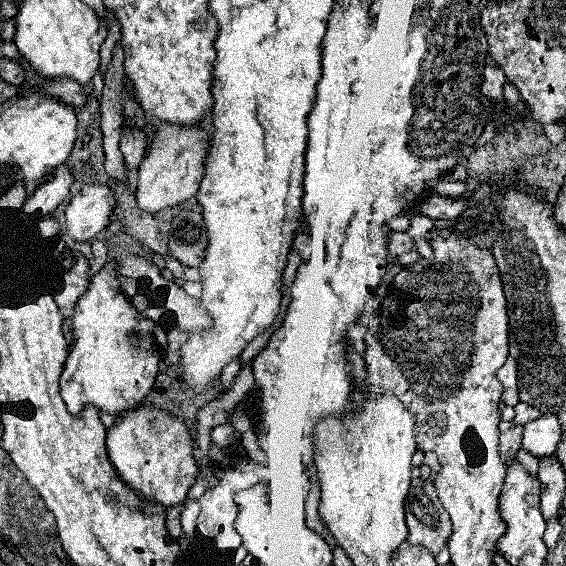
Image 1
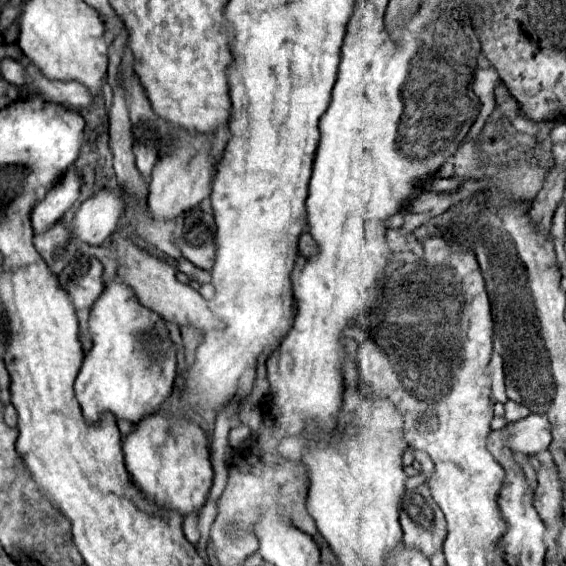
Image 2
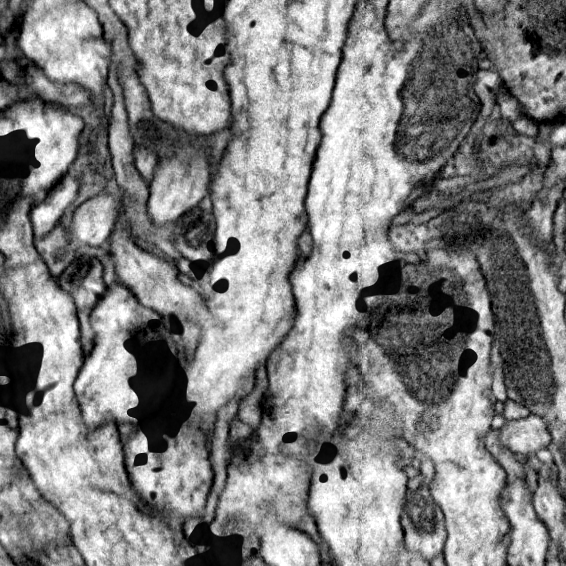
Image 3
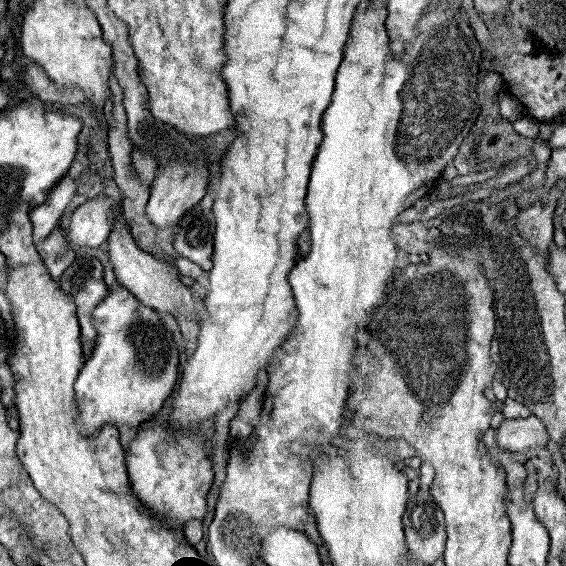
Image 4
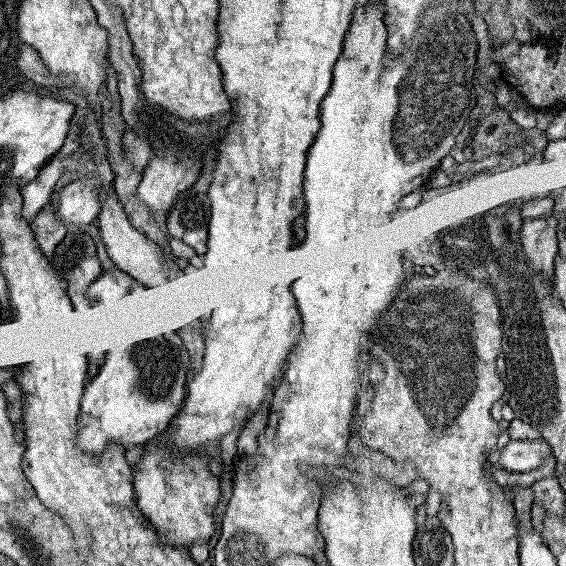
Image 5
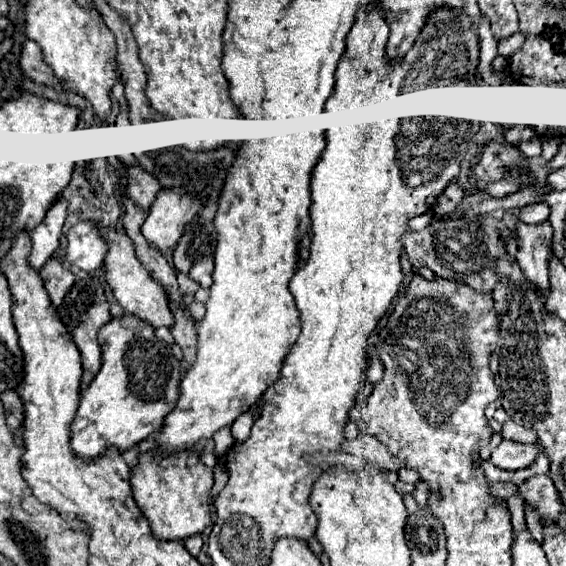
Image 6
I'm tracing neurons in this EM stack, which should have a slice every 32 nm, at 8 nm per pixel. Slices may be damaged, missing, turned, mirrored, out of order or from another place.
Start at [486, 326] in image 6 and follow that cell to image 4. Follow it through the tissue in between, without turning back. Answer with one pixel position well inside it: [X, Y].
[430, 342]

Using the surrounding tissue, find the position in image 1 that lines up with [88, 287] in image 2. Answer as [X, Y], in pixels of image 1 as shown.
[74, 284]

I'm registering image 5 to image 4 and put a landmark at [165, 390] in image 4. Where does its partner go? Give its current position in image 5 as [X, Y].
[171, 409]

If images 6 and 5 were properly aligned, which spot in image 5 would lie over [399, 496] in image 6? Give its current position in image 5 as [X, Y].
[407, 513]

